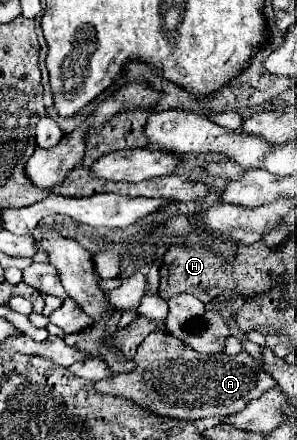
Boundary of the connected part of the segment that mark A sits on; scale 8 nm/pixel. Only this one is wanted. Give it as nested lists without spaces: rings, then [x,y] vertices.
[[[152,332],[150,336],[146,336],[144,342],[138,346],[134,360],[138,364],[134,372],[116,374],[112,378],[100,380],[96,382],[96,390],[100,390],[102,394],[116,394],[116,396],[130,398],[138,404],[150,406],[150,410],[156,412],[158,416],[170,416],[178,420],[198,420],[198,418],[208,418],[208,416],[238,414],[240,410],[246,408],[250,400],[260,398],[266,390],[276,386],[276,380],[268,372],[264,372],[248,352],[240,352],[236,356],[212,354],[204,358],[204,354],[196,354],[188,350],[188,346],[184,346],[182,342],[176,342],[172,334],[162,334],[162,332],[160,334]]]

